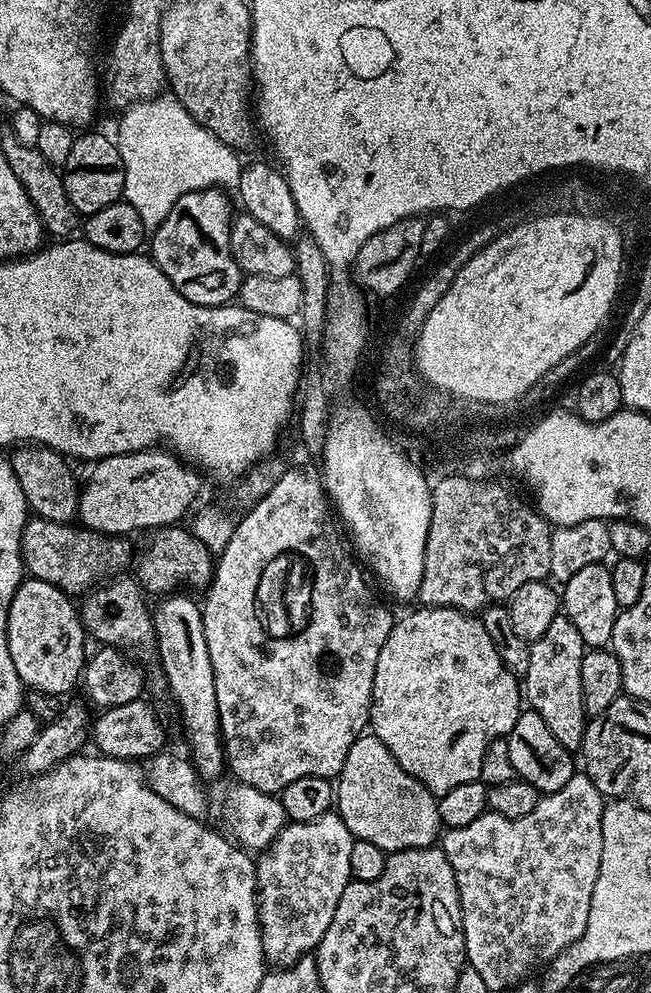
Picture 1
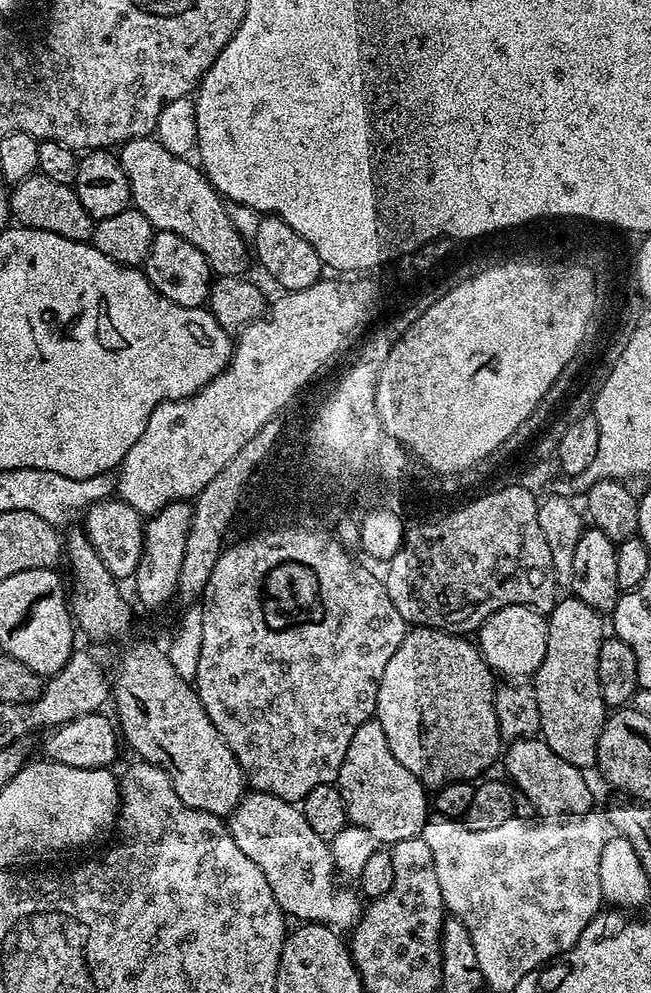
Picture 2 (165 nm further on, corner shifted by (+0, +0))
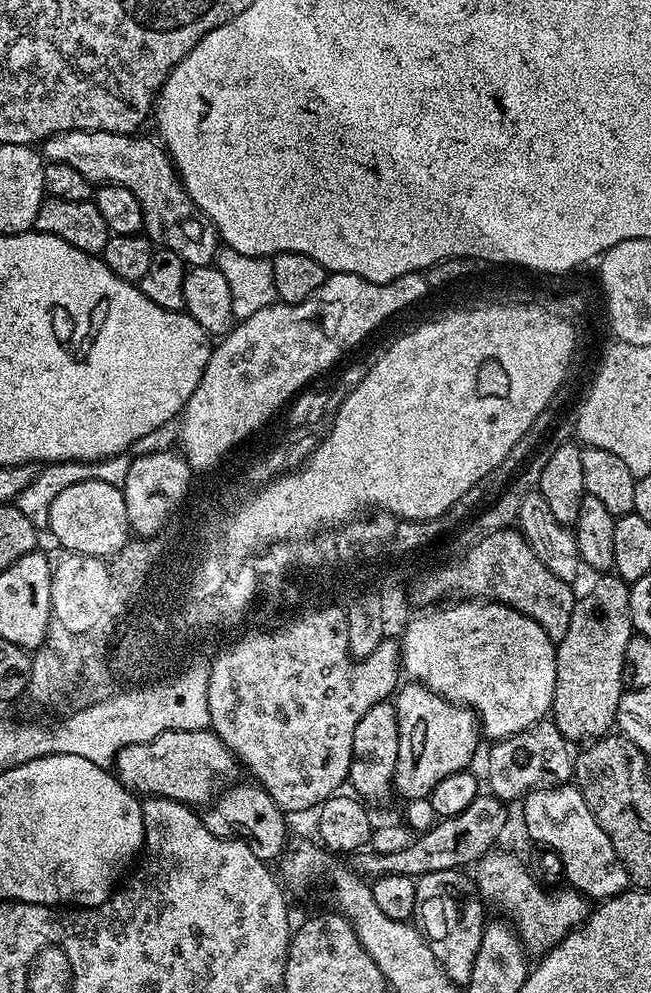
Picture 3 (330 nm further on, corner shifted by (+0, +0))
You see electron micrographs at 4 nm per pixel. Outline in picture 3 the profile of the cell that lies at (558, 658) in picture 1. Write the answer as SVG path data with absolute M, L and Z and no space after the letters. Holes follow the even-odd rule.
M600 574L595 579L592 589L577 599L566 638L556 644L556 689L550 719L569 742L591 742L609 735L616 723L620 695L626 690L626 642L634 635L630 585L615 574Z

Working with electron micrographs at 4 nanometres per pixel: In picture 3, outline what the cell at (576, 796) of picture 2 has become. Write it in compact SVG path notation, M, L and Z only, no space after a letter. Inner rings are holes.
M571 783L555 788L537 788L523 797L524 828L532 840L549 848L564 863L564 876L569 885L592 902L618 896L629 887L628 871L616 858L616 851L602 826L594 818L586 798Z

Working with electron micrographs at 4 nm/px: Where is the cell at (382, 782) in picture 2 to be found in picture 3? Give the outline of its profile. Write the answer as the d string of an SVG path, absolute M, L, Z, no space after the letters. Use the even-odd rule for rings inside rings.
M386 699L380 704L370 706L366 714L362 714L362 722L358 722L354 730L354 750L348 771L347 783L352 784L351 791L365 802L384 800L394 792L396 779L396 763L398 762L398 714L395 703Z

